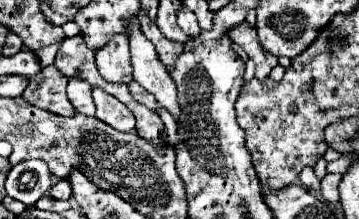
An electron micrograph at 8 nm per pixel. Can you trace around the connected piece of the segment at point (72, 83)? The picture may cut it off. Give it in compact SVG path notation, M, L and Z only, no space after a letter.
M70 79L66 87L68 99L74 105L74 109L82 115L94 115L94 101L92 101L92 87L88 81L82 79Z

